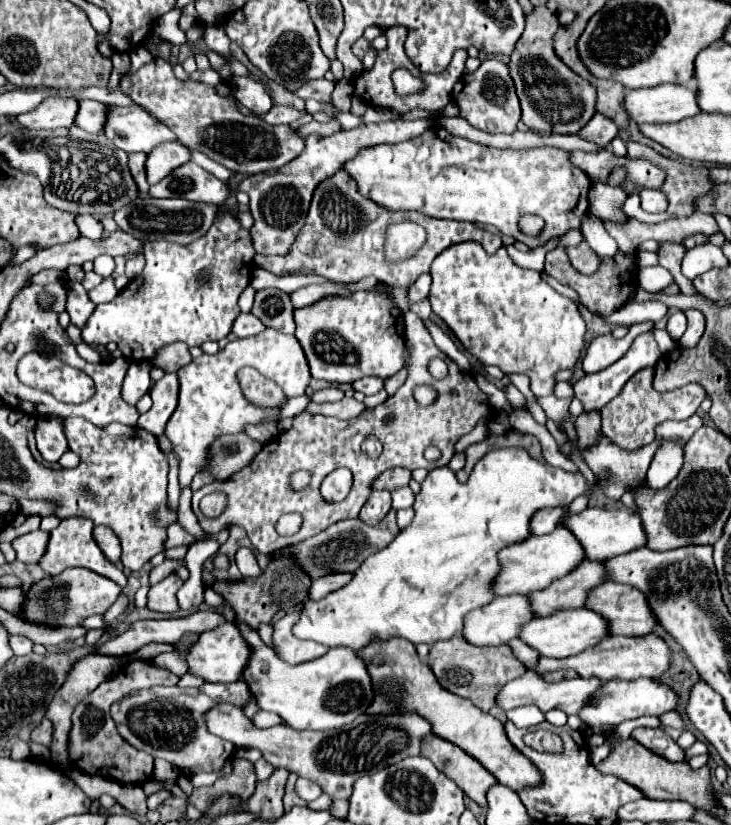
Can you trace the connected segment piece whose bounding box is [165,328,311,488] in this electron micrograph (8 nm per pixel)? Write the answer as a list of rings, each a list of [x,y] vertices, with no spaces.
[[[265,328],[257,336],[243,338],[243,340],[231,340],[225,348],[221,348],[217,354],[209,356],[203,354],[191,364],[183,366],[179,376],[179,406],[173,412],[171,420],[167,422],[165,436],[169,438],[175,454],[181,458],[179,466],[179,486],[187,488],[193,480],[193,476],[203,466],[203,460],[207,458],[207,444],[215,440],[215,436],[221,434],[233,434],[243,432],[245,424],[257,424],[261,420],[275,420],[279,410],[271,408],[257,408],[245,400],[241,394],[239,382],[237,382],[237,370],[243,366],[251,366],[259,370],[263,376],[277,382],[287,398],[305,394],[305,388],[311,380],[309,366],[305,360],[305,354],[301,350],[301,344],[295,336],[281,334],[273,328]]]

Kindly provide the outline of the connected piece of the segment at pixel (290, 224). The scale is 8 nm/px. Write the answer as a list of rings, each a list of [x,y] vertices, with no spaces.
[[[393,120],[393,122],[379,122],[379,124],[365,124],[353,130],[341,130],[331,136],[319,136],[311,134],[307,138],[305,150],[285,164],[283,168],[275,172],[261,172],[243,178],[235,190],[241,190],[249,194],[251,198],[251,216],[255,220],[251,228],[251,240],[253,248],[257,254],[277,254],[285,256],[287,250],[291,250],[291,244],[295,242],[297,232],[303,228],[309,204],[313,198],[315,188],[331,178],[339,166],[347,160],[351,160],[359,148],[375,146],[375,144],[395,144],[395,142],[405,142],[415,136],[421,136],[429,128],[427,120],[413,120],[413,122],[403,122],[403,120]]]

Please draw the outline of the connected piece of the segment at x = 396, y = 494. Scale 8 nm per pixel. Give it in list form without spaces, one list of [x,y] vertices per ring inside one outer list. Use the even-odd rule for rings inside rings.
[[[409,486],[393,490],[393,492],[391,492],[391,496],[393,496],[393,508],[395,508],[395,510],[411,508],[411,506],[413,506],[413,500],[415,500],[415,494],[411,492],[411,488],[409,488]]]

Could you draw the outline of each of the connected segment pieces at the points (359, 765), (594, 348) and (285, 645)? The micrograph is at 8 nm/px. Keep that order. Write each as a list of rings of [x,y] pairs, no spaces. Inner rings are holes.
[[[217,704],[205,716],[207,730],[223,740],[229,740],[237,748],[257,748],[273,768],[287,768],[317,782],[325,794],[335,798],[349,798],[353,784],[365,776],[375,774],[407,756],[419,756],[421,736],[431,732],[431,726],[415,714],[393,714],[393,716],[359,716],[351,724],[337,730],[303,730],[297,732],[289,726],[273,726],[267,730],[255,728],[243,710],[235,704]]]
[[[653,322],[633,324],[633,326],[629,326],[627,336],[621,338],[621,340],[613,338],[611,332],[603,334],[603,336],[597,336],[597,338],[589,344],[589,348],[587,348],[587,352],[585,352],[583,360],[581,360],[583,372],[585,372],[585,374],[591,374],[591,372],[605,370],[607,366],[611,366],[613,362],[617,362],[617,360],[629,350],[631,342],[633,342],[639,334],[643,334],[643,332],[647,332],[647,330],[653,330],[653,326],[655,326]]]
[[[299,610],[285,614],[279,622],[273,624],[273,646],[277,656],[287,664],[301,664],[315,660],[317,656],[323,656],[327,652],[325,646],[311,642],[311,640],[299,640],[293,636],[291,628],[299,620]]]

